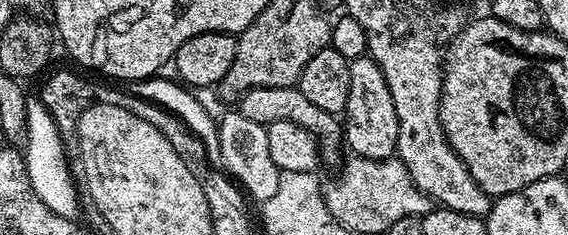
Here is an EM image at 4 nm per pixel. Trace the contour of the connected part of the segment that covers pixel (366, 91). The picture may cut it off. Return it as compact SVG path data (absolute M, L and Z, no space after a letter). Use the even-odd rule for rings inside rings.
M370 57L350 60L349 69L349 101L345 118L341 126L345 136L345 147L352 156L360 155L366 159L390 159L396 154L397 145L397 109L393 109L393 93L389 93L389 85L381 73L381 69Z

